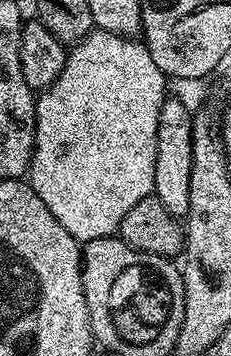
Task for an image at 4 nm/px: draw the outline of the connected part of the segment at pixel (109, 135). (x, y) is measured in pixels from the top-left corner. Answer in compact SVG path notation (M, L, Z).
M94 29L83 41L77 42L67 52L64 71L60 71L58 78L46 89L37 94L34 103L34 114L36 115L36 127L34 128L34 154L30 160L28 170L28 184L30 188L44 199L44 207L52 211L52 215L80 243L100 239L101 237L113 237L118 232L120 223L140 199L151 196L154 191L154 180L156 179L156 131L160 119L160 107L166 102L168 90L166 90L168 78L166 74L156 67L152 55L148 55L145 44L141 40L132 37L121 37L115 33L109 33L103 29Z

